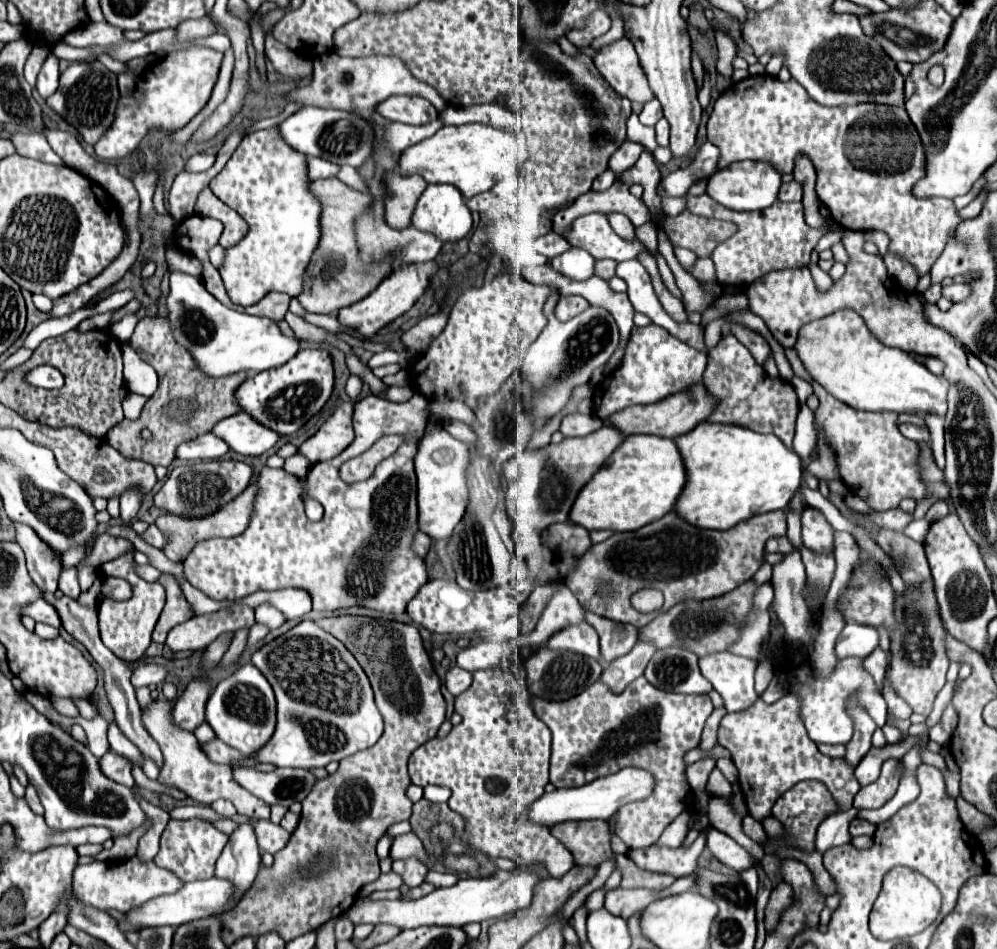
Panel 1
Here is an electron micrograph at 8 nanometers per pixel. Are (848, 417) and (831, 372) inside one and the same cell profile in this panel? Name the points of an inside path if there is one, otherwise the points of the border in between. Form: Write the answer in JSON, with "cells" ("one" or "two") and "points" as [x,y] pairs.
{"cells":"two","points":[[797,353],[812,379],[817,381],[836,399],[851,405],[855,410],[868,412],[887,410]]}

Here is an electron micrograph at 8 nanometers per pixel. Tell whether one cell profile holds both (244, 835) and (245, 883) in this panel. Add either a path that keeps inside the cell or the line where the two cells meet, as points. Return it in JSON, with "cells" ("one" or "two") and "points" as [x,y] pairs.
{"cells":"one","points":[[248,859]]}

